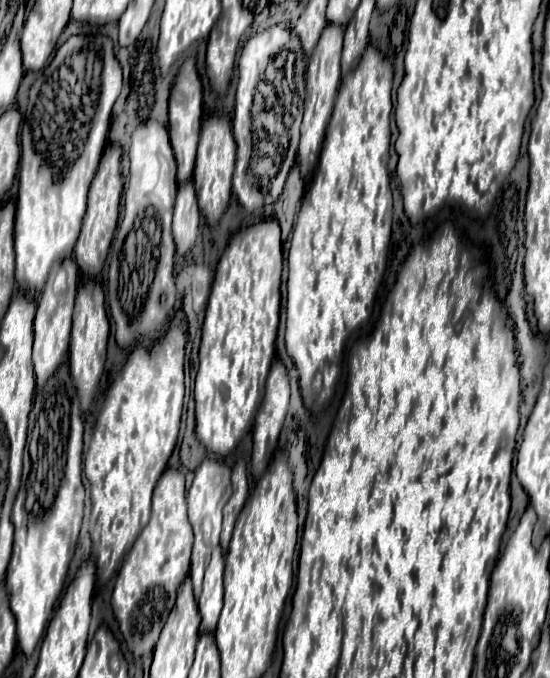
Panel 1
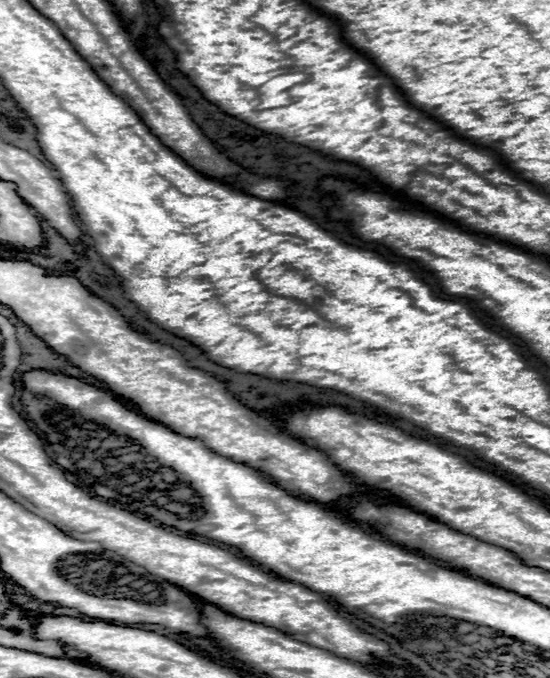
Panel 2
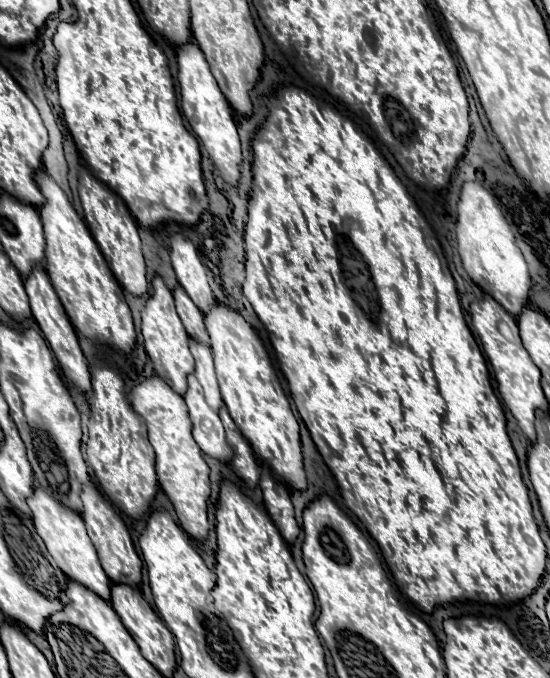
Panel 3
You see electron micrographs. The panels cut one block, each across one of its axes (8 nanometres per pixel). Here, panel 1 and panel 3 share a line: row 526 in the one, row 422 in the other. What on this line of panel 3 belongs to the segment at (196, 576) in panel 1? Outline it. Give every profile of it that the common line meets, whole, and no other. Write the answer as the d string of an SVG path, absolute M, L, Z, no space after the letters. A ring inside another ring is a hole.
M194 374L188 376L188 392L184 394L184 400L190 408L192 436L198 442L200 450L210 458L228 462L232 458L232 448L226 444L222 422L218 414L204 402L204 392L200 390Z

